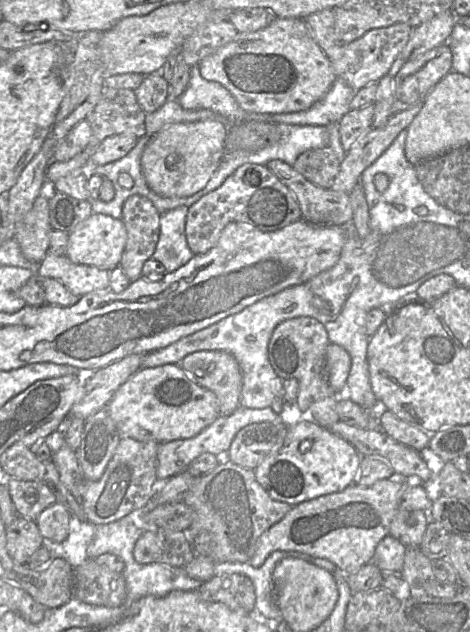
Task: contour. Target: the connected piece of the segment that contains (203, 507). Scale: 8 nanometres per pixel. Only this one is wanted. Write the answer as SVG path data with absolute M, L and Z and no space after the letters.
M223 459L213 470L209 471L206 474L196 476L193 484L188 489L182 500L194 511L194 519L191 525L185 530L188 539L192 545L192 539L201 531L208 531L212 536L212 551L211 559L215 562L249 562L250 559L254 556L257 548L257 541L260 536L275 523L279 522L293 507L286 502L277 501L266 492L266 490L257 482L254 469L249 469L241 467L228 459Z

